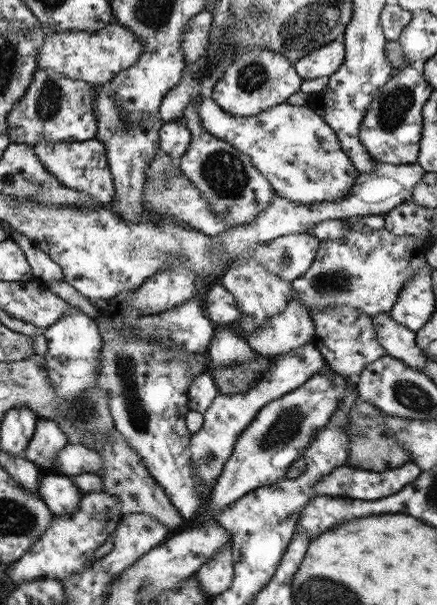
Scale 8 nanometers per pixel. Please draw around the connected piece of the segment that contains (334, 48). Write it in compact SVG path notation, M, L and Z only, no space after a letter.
M332 41L332 43L310 53L307 57L302 57L293 64L293 67L304 82L326 80L340 69L344 59L346 59L344 43Z

